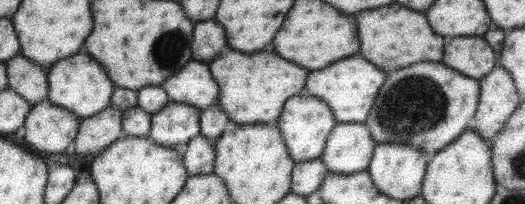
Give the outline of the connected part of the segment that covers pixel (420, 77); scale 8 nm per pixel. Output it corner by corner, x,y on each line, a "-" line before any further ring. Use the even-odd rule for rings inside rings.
418,63
390,71
375,97
364,124
377,144
394,142
419,149
430,161
435,153
457,140
476,113
480,82
442,63

